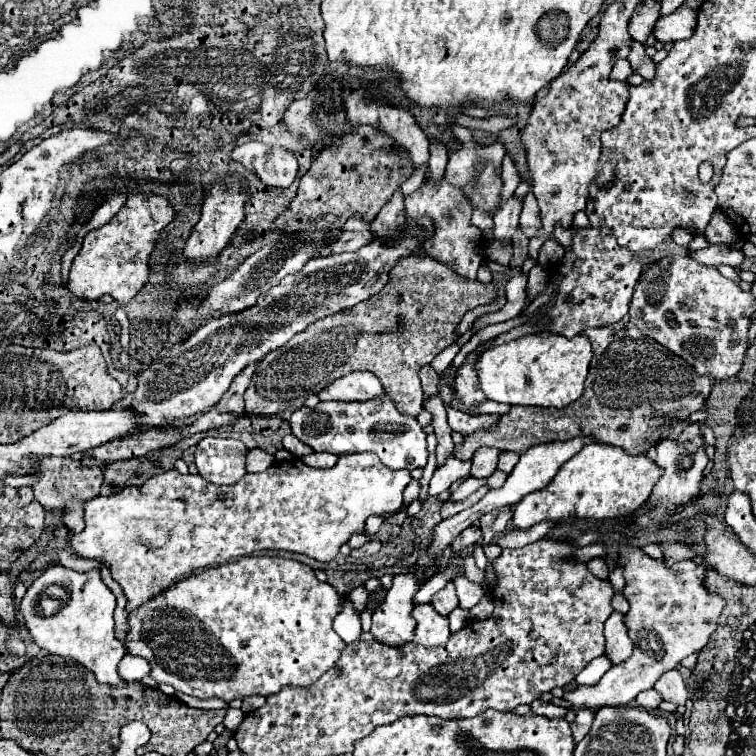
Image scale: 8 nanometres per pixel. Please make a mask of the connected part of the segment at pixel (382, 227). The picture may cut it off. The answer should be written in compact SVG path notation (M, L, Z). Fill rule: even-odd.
M402 189L394 191L392 199L382 207L382 211L378 213L378 217L372 221L372 231L376 237L384 237L384 235L392 235L398 233L406 221L406 207L404 207L404 195Z

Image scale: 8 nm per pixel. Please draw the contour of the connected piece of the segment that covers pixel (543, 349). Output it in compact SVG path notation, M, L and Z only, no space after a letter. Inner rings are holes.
M534 333L488 349L480 355L474 369L480 389L488 399L506 405L562 409L584 393L584 379L588 375L590 359L592 347L586 335L566 339L554 333Z

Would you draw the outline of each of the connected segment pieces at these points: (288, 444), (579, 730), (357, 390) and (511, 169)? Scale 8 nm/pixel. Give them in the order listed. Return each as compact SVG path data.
M286 435L286 437L282 439L282 443L284 443L284 449L290 451L294 457L304 457L304 455L310 455L310 453L312 453L312 449L306 447L306 443L302 443L302 441L300 441L298 437L294 437L294 435Z
M578 709L576 711L576 719L572 723L574 743L580 743L586 737L586 733L592 727L592 721L594 721L594 711L590 711L590 709Z
M370 371L348 373L318 393L320 401L366 401L380 397L384 393L382 385Z
M506 153L504 161L502 161L502 181L504 181L504 187L502 187L502 197L500 197L500 203L504 203L512 191L518 187L520 183L520 173L518 173L518 167L514 165L514 159Z

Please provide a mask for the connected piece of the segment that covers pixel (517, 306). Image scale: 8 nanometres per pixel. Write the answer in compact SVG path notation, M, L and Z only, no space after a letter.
M520 273L512 277L505 286L507 303L497 312L482 315L474 324L476 332L488 325L505 322L522 312L525 304L525 288L528 275Z

